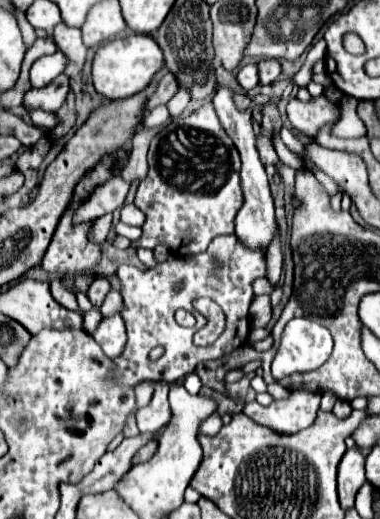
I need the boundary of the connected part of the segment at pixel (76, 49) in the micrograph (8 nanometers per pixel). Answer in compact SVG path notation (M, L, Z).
M56 25L54 33L52 33L52 39L56 41L58 49L64 51L70 59L68 63L68 69L66 69L66 75L68 77L80 77L82 69L84 69L84 63L86 63L86 53L88 49L84 47L82 43L82 35L80 35L80 29L72 29L68 25Z

